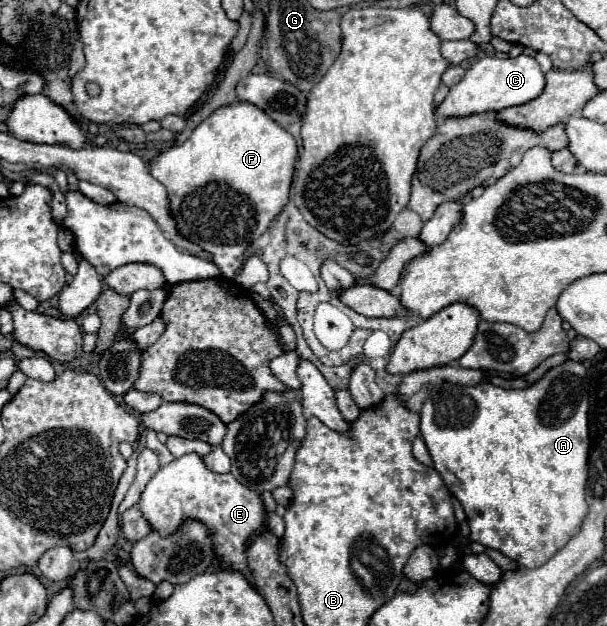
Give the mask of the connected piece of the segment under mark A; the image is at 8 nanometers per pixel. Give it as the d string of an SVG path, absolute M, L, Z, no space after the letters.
M566 361L558 367L552 367L540 381L532 383L526 389L502 389L490 383L480 383L476 387L462 387L462 385L446 385L438 391L434 391L426 403L420 409L420 435L430 451L434 469L440 473L444 485L448 491L462 503L468 525L470 525L470 541L478 541L484 547L496 549L516 561L520 567L536 569L544 565L560 547L568 543L572 535L578 533L586 513L588 505L584 499L586 481L588 481L588 385L586 385L586 369L582 363Z

